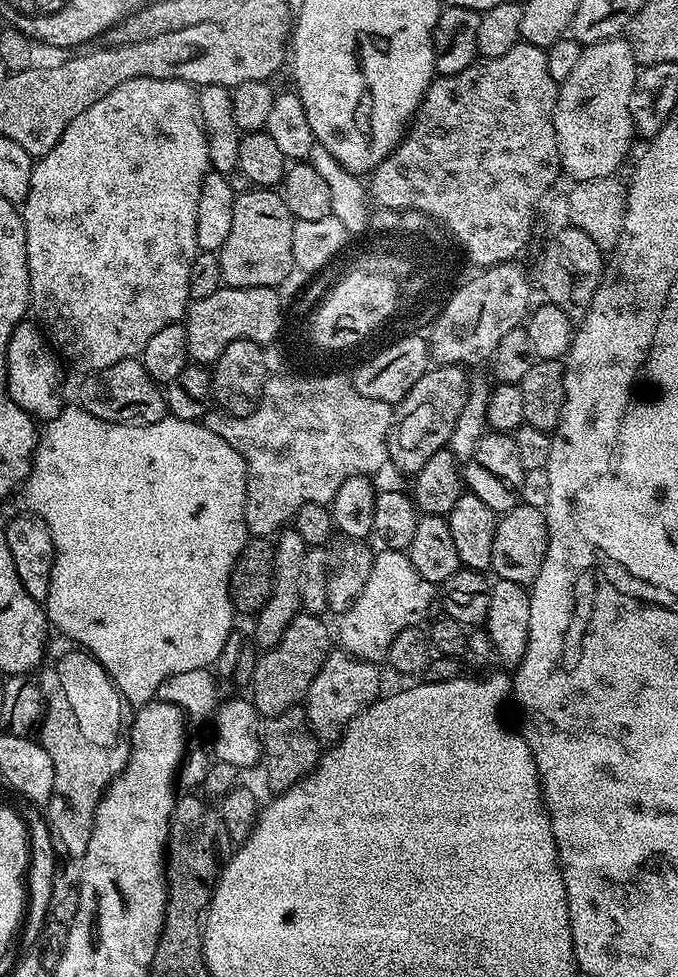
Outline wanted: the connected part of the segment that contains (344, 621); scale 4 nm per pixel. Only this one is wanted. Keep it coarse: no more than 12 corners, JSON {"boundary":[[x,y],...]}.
{"boundary":[[407,553],[373,557],[341,613],[343,651],[375,664],[417,627],[435,585]]}

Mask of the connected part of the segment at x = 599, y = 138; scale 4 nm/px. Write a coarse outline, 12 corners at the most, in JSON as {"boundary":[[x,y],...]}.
{"boundary":[[627,39],[584,48],[552,125],[569,181],[619,173],[634,137]]}

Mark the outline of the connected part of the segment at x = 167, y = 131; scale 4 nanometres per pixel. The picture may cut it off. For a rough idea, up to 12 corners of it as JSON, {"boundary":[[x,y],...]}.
{"boundary":[[134,78],[22,202],[30,312],[84,374],[185,319],[210,136]]}

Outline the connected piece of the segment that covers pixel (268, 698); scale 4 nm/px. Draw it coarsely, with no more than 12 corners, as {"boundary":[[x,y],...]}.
{"boundary":[[301,611],[257,659],[250,700],[280,716],[307,697],[334,648]]}

